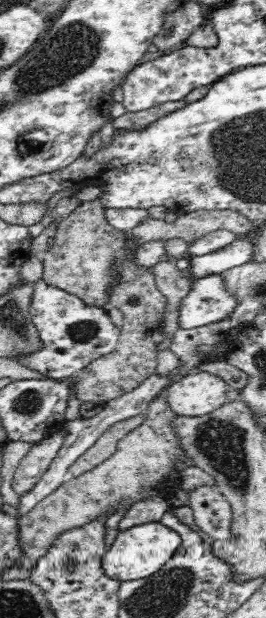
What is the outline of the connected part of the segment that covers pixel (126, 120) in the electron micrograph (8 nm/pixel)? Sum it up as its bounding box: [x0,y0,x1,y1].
[113,101,186,132]

